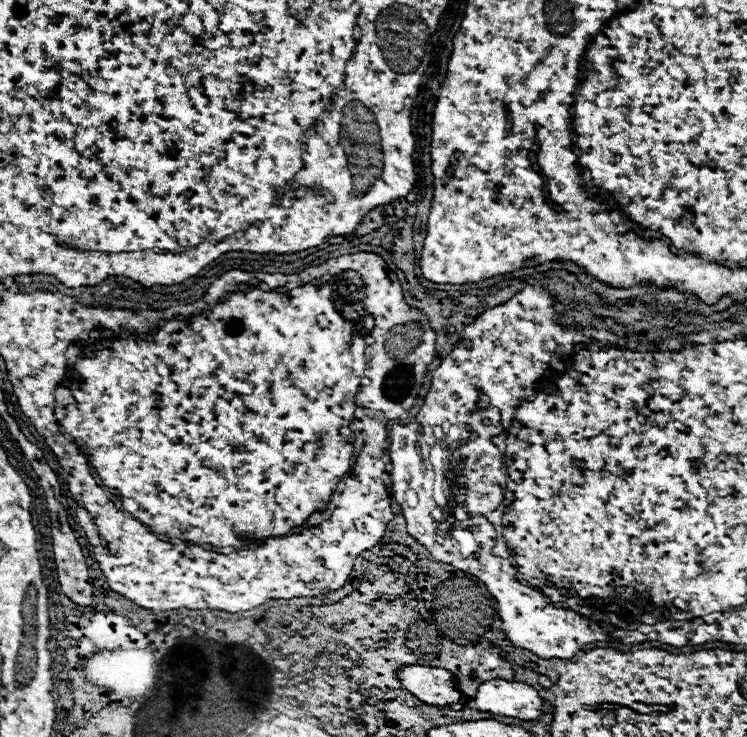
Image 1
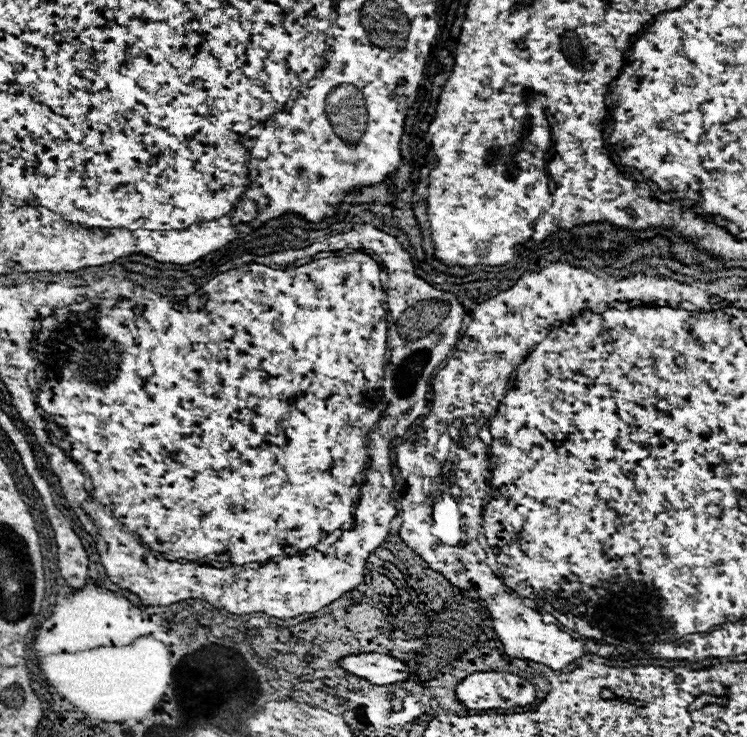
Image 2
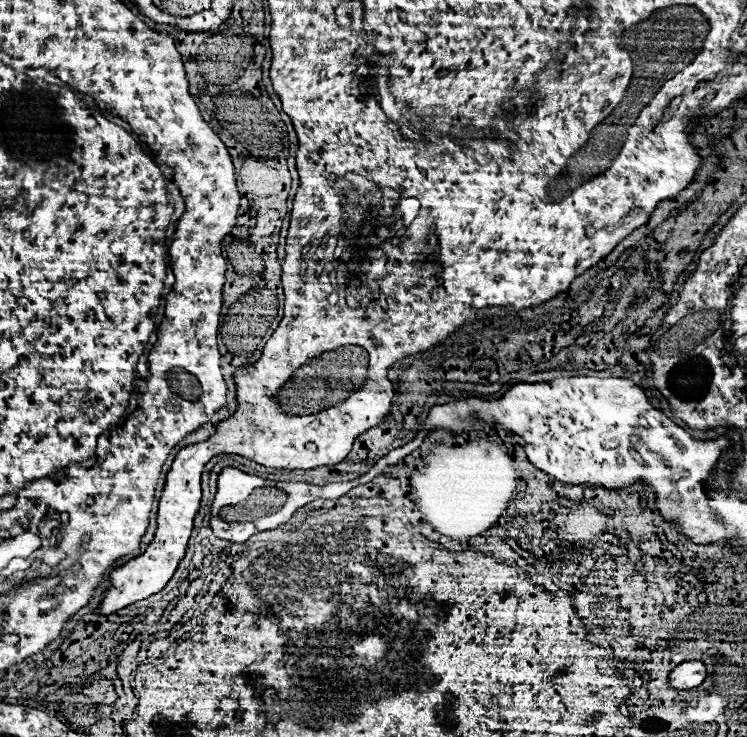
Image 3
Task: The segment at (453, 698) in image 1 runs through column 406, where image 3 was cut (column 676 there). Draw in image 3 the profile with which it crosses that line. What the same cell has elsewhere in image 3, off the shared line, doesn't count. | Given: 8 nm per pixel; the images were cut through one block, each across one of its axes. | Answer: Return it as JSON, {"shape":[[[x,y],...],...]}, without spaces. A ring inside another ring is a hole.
{"shape":[[[690,660],[690,662],[682,662],[678,664],[670,676],[668,676],[668,684],[674,690],[692,690],[696,686],[700,686],[706,678],[706,668],[702,662],[698,660]]]}

